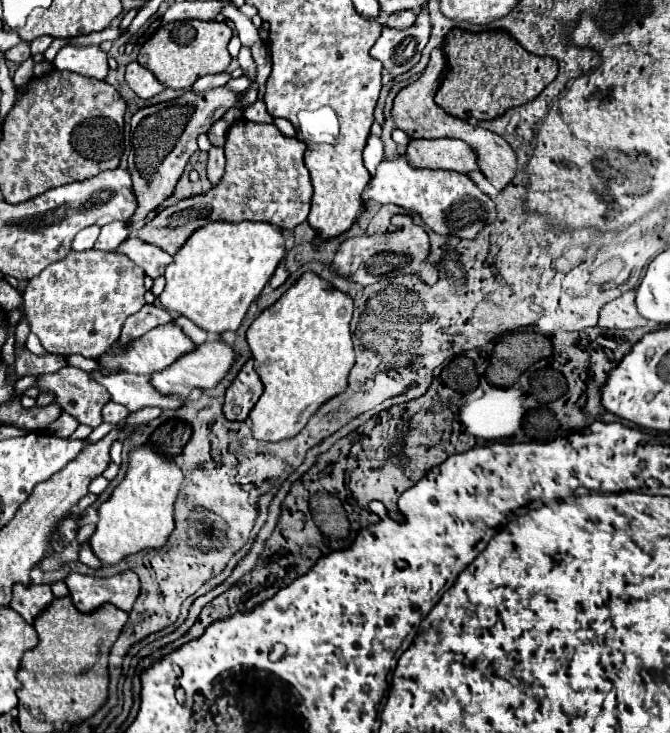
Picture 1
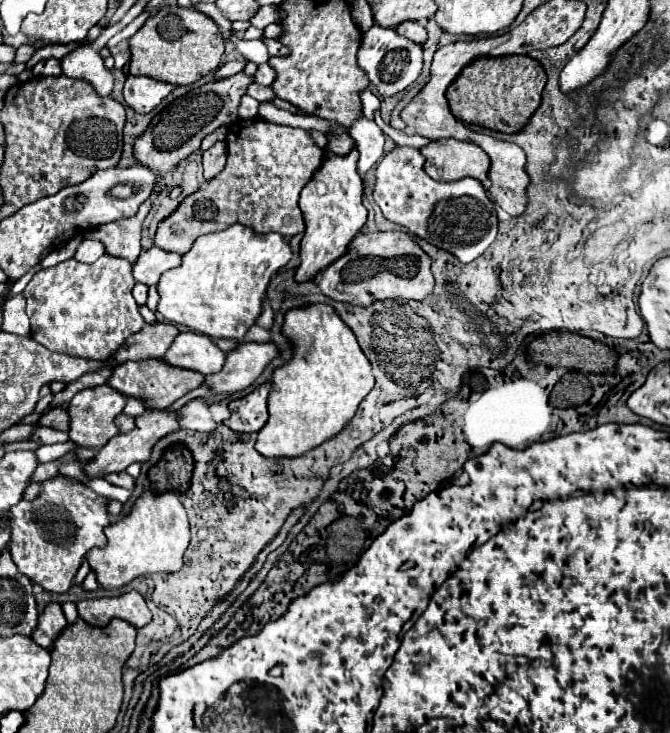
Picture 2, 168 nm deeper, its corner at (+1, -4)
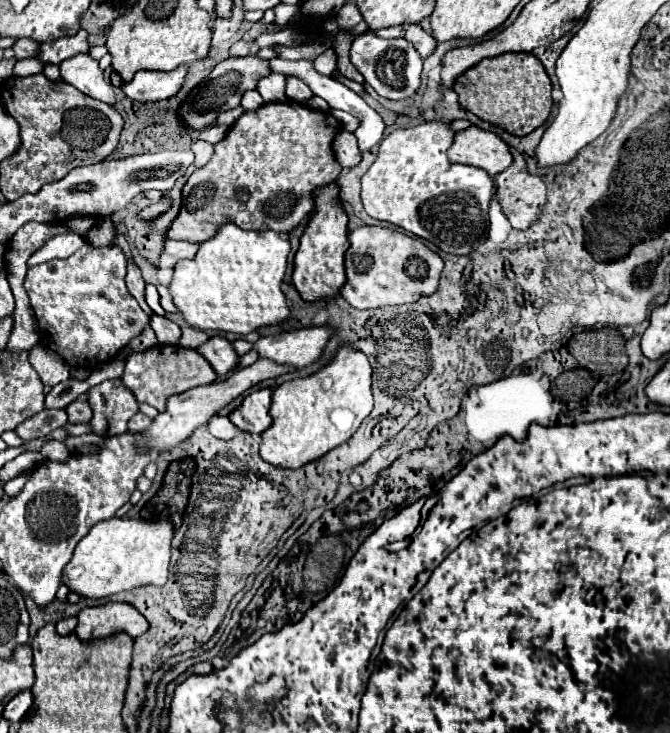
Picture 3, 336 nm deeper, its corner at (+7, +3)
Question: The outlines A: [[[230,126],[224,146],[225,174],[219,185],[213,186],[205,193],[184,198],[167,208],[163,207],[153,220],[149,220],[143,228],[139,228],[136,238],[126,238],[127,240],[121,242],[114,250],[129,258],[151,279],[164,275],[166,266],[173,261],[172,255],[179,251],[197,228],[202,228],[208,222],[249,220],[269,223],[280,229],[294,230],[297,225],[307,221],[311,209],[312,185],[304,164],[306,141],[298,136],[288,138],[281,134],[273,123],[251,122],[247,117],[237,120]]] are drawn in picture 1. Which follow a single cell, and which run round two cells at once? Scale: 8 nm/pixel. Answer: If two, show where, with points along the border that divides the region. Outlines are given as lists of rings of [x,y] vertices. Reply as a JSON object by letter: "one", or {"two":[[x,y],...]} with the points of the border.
{"A":{"two":[[136,237],[160,247],[171,255]]}}

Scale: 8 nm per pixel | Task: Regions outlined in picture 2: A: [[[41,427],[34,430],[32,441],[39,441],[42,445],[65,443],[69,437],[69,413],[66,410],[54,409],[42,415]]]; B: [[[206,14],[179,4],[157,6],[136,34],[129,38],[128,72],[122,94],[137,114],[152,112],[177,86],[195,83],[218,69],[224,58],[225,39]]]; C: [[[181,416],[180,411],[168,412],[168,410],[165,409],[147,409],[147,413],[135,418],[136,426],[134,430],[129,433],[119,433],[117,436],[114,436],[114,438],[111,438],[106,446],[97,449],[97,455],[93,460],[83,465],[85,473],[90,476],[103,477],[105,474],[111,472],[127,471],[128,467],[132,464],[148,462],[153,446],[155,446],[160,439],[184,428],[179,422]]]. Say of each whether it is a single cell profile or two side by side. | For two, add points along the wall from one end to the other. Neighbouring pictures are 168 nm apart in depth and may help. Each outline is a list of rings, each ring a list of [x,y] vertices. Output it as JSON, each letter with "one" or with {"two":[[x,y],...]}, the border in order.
{"A":{"two":[[41,425],[55,428],[68,431]]},"B":{"two":[[130,75],[148,75],[172,83],[175,86]]},"C":"one"}

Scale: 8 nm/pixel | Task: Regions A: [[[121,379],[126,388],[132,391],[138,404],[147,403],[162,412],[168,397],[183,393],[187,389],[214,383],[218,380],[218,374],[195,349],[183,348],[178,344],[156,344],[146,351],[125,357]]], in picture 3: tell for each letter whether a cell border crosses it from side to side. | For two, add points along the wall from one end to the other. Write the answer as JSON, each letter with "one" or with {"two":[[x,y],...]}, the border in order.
{"A":"one"}

